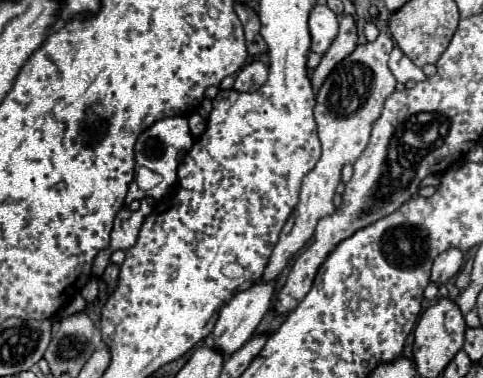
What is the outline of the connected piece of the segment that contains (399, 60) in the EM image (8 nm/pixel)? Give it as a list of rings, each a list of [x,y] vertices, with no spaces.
[[[393,49],[391,57],[389,57],[389,69],[399,83],[425,79],[425,73],[421,71],[421,67],[417,67],[401,49]]]

